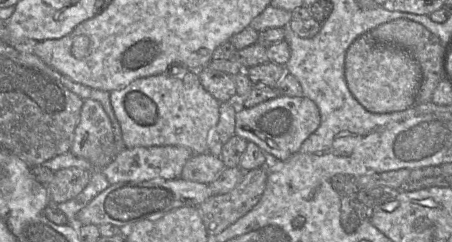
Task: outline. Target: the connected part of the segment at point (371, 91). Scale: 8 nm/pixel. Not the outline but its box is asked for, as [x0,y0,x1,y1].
[344,34,422,114]

